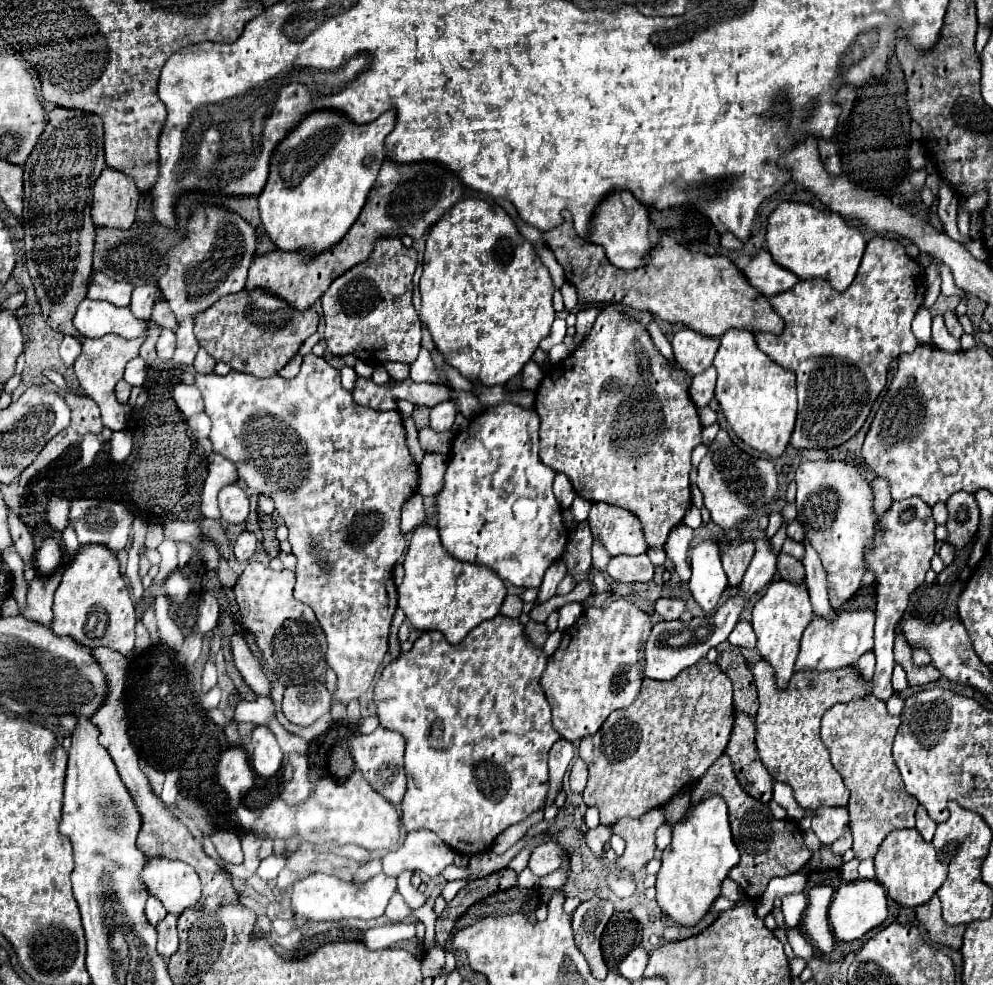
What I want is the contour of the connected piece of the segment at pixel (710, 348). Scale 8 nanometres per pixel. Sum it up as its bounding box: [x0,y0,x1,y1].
[671,327,719,375]

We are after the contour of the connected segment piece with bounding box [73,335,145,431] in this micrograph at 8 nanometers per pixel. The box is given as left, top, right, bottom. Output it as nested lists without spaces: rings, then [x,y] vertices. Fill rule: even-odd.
[[[105,335],[99,339],[85,339],[83,341],[83,353],[79,355],[79,361],[75,363],[73,371],[79,379],[79,385],[85,389],[89,397],[93,397],[101,409],[101,419],[103,425],[109,427],[111,431],[125,429],[125,415],[127,415],[127,405],[121,405],[115,397],[115,383],[123,377],[125,365],[139,355],[139,347],[143,345],[145,335],[139,339],[121,339],[117,335]]]

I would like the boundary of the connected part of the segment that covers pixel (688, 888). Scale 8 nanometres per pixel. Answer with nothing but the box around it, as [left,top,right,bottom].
[655,795,739,925]

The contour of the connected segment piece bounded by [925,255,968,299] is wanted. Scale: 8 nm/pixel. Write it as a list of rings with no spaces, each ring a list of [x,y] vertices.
[[[925,255],[925,257],[929,259],[929,267],[935,267],[935,269],[939,271],[939,275],[941,275],[941,293],[943,295],[959,295],[962,299],[968,299],[968,294],[961,291],[961,289],[955,285],[950,269],[947,269],[945,265],[941,265],[941,263],[937,263],[937,259],[933,259],[931,255]]]

